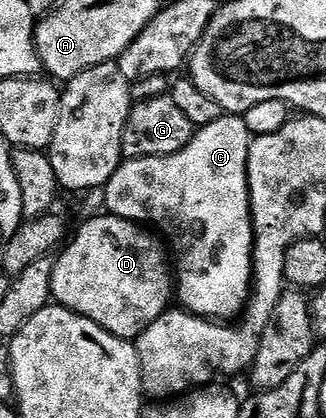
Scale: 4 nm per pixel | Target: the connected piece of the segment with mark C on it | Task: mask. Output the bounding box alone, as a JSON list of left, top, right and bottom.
[102,113,254,320]

